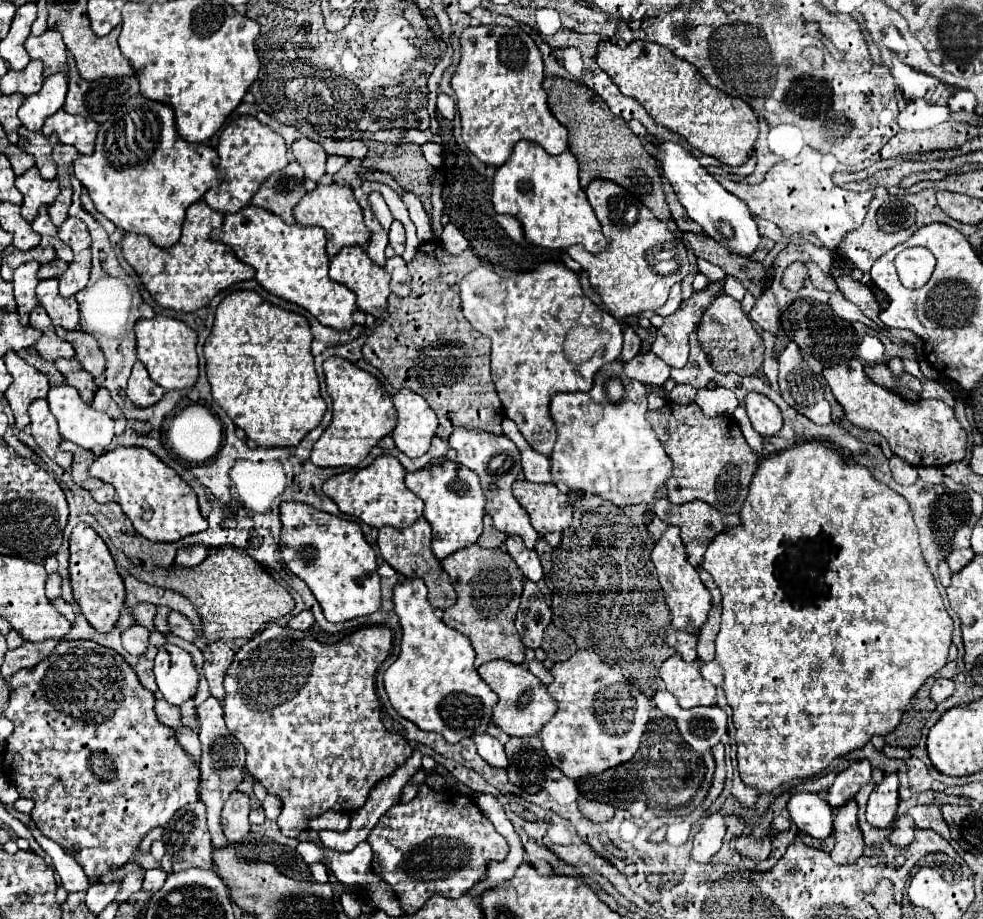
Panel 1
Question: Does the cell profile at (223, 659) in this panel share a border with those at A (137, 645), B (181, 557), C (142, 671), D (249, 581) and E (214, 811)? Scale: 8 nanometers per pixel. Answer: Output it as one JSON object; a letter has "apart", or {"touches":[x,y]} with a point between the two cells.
{"A":"apart","B":"apart","C":"apart","D":{"touches":[222,639]},"E":{"touches":[216,698]}}

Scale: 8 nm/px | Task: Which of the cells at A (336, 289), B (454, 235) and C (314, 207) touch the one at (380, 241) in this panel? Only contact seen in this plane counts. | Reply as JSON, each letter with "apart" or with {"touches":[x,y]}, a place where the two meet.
{"A":"apart","B":"apart","C":{"touches":[365,225]}}

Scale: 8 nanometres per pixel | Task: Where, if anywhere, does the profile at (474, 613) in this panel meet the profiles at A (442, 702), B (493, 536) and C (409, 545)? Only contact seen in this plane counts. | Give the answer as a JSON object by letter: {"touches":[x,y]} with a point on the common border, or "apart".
{"A":{"touches":[465,636]},"B":{"touches":[487,547]},"C":{"touches":[450,583]}}

